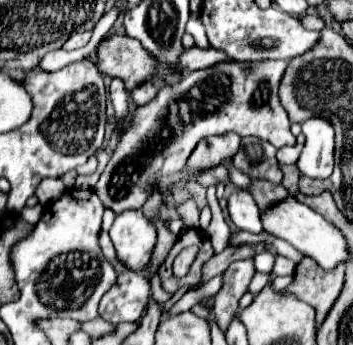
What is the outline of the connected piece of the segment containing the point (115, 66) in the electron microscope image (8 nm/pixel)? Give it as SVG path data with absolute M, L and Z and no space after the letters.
M109 36L99 46L97 68L111 78L123 80L125 90L131 92L157 76L159 62L141 46L139 40L129 36Z

